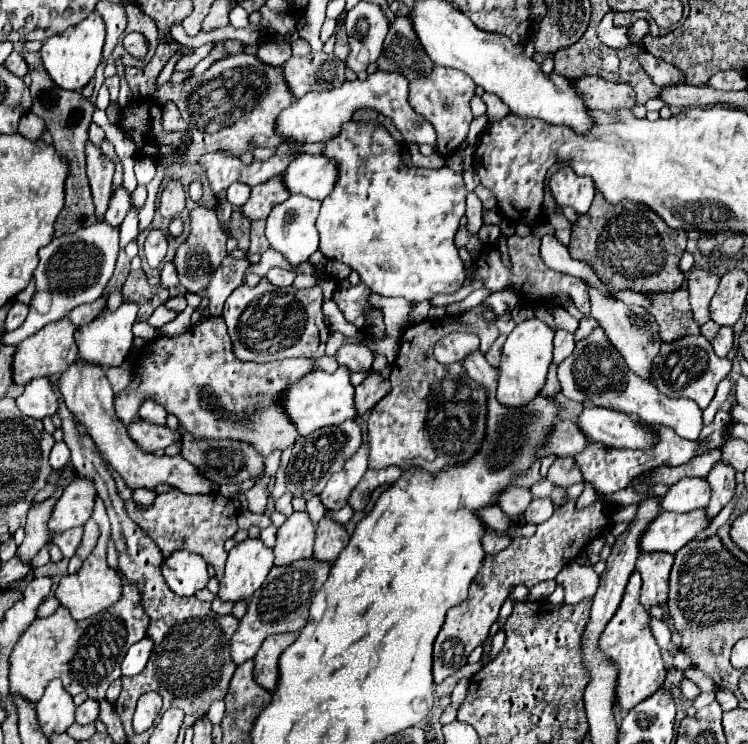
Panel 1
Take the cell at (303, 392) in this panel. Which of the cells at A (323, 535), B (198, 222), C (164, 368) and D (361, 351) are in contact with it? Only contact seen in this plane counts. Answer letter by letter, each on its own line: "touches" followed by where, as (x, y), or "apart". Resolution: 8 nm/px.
A: apart
B: apart
C: touches (295, 383)
D: touches (345, 367)

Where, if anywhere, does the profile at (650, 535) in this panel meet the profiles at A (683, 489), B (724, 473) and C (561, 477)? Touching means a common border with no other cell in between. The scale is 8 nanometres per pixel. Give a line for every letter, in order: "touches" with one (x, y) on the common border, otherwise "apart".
A: touches (683, 511)
B: touches (707, 513)
C: apart

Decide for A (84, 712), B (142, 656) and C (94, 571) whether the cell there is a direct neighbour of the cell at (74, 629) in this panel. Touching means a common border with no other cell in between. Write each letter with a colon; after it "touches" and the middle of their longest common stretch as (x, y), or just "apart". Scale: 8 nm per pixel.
A: touches (94, 699)
B: touches (126, 653)
C: touches (99, 611)

